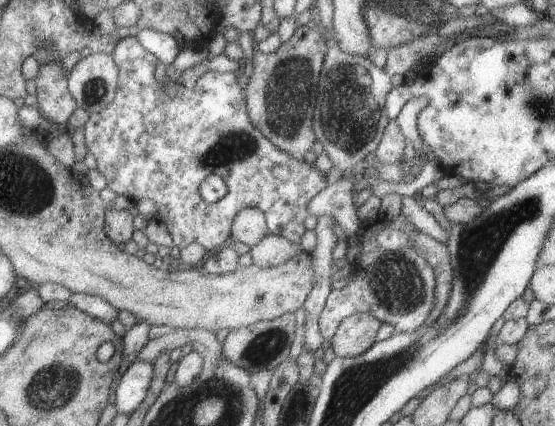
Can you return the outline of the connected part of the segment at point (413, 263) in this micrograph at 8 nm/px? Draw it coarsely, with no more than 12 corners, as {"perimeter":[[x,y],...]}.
{"perimeter":[[399,213],[361,244],[352,280],[331,288],[323,340],[369,313],[399,333],[426,324],[433,269]]}

